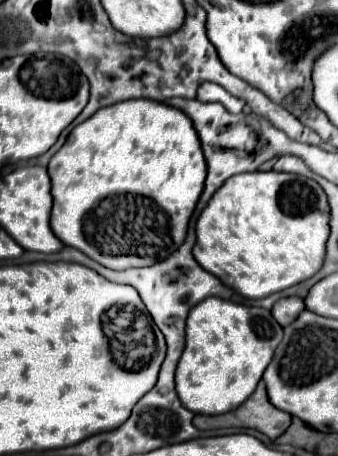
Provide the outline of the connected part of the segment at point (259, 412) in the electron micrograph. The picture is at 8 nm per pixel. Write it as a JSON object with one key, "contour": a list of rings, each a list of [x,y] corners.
{"contour":[[[259,382],[251,398],[241,404],[237,410],[223,416],[195,416],[193,424],[199,430],[239,426],[239,428],[255,428],[269,436],[271,440],[279,438],[291,424],[291,416],[279,408],[275,408],[265,392],[265,384]]]}

